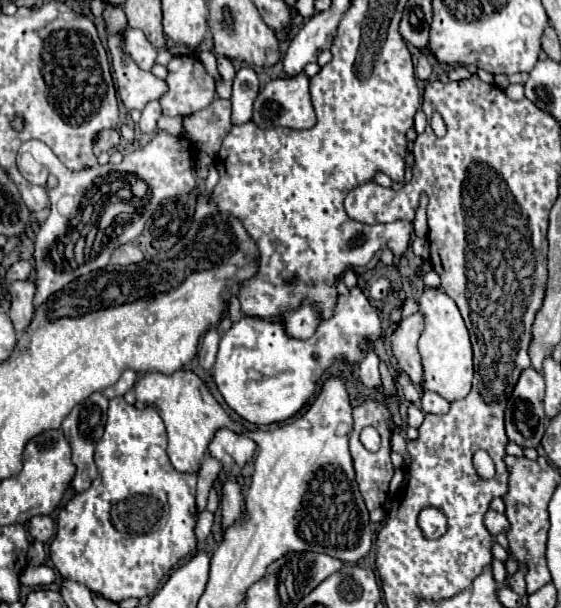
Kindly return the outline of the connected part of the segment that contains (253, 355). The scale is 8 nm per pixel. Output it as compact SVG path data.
M354 287L348 295L338 297L334 315L322 321L316 333L306 341L290 339L284 333L282 323L242 317L230 327L228 333L222 335L216 363L212 367L212 377L228 407L244 421L256 427L270 425L298 413L314 395L320 375L336 359L344 357L350 363L362 361L358 343L374 341L380 333L380 317L366 295Z

